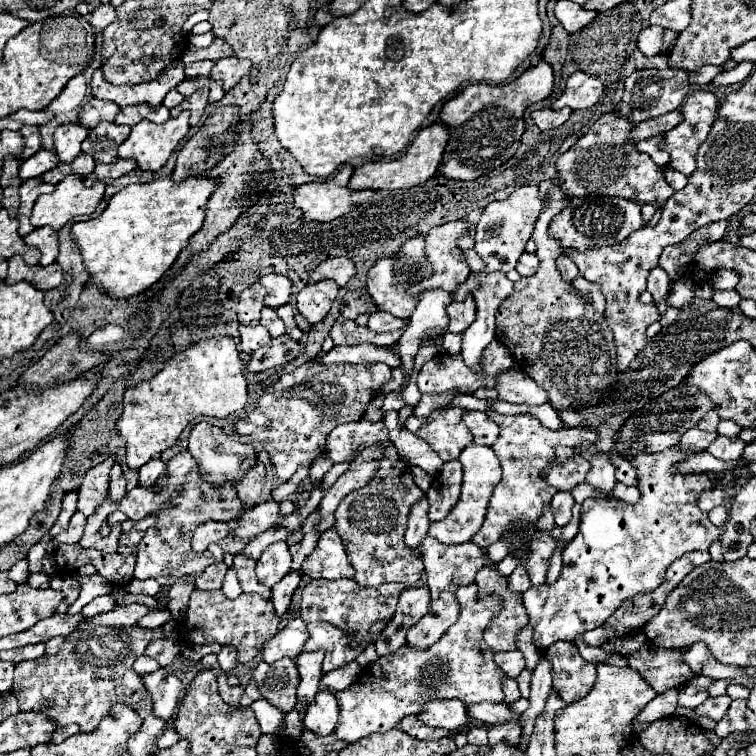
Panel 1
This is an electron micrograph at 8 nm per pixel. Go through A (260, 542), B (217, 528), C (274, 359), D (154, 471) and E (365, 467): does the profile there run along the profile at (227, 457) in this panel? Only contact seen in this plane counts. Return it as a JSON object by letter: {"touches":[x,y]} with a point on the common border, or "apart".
{"A":"apart","B":"apart","C":"apart","D":"apart","E":"apart"}

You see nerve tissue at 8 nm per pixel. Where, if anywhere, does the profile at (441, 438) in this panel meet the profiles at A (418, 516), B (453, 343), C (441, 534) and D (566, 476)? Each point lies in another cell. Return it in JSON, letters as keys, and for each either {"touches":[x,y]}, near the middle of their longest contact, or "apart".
{"A":"apart","B":"apart","C":{"touches":[464,448]},"D":"apart"}

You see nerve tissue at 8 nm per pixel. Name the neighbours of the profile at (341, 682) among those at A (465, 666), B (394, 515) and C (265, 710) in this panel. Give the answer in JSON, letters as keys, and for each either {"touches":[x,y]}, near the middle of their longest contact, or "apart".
{"A":{"touches":[352,682]},"B":"apart","C":"apart"}

